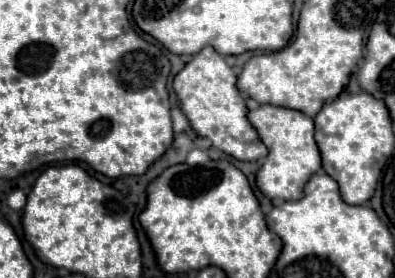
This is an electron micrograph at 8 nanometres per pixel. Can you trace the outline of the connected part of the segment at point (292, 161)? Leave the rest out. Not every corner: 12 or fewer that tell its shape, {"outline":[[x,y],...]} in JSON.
{"outline":[[261,105],[247,117],[269,149],[267,199],[301,199],[321,169],[313,119]]}

